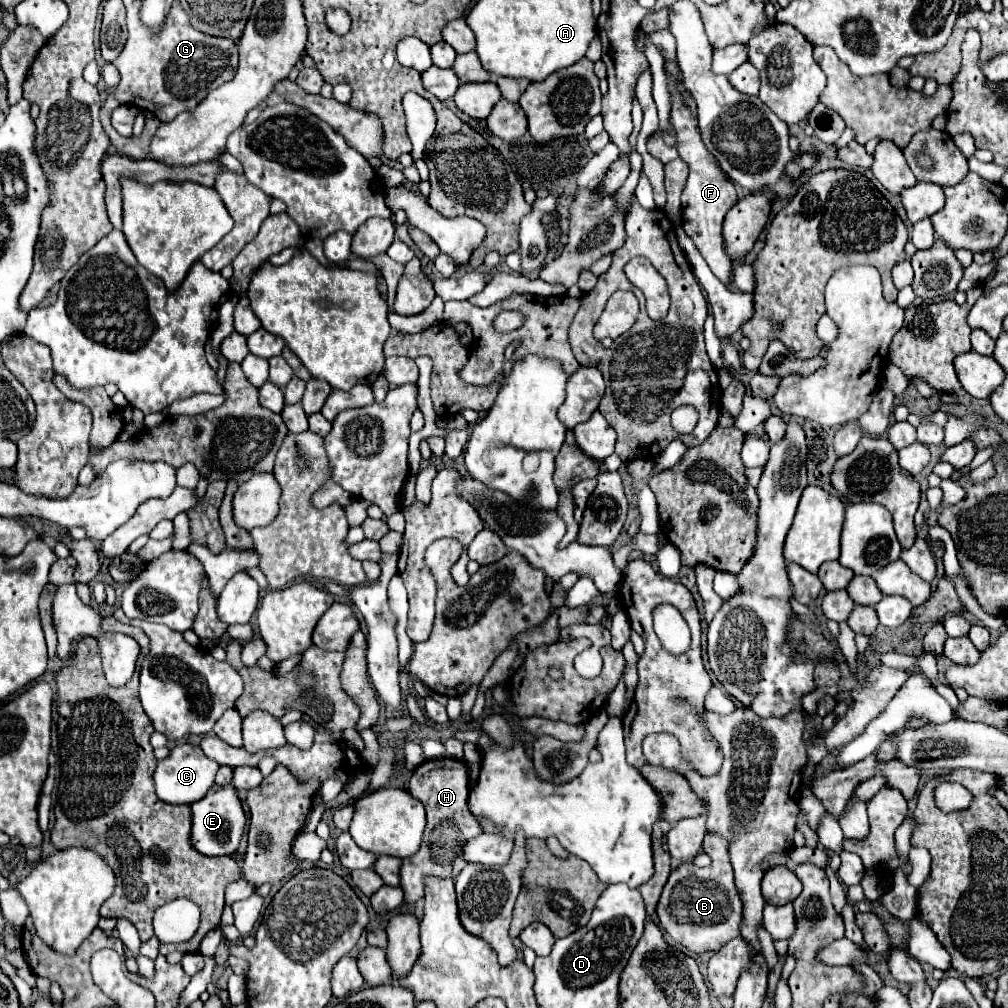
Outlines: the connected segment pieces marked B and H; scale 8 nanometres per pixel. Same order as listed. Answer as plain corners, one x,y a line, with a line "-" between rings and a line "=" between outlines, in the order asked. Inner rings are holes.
706,832
704,852
712,858
712,864
708,868
696,868
694,864
684,862
674,868
656,906
658,922
670,940
696,954
720,950
732,938
740,936
742,924
742,902
734,884
728,842
720,834
=
434,758
434,760
426,760
414,770
410,778
410,794
424,804
426,830
420,850
414,856
402,860
400,888
404,890
406,904
414,904
418,898
424,896
426,876
454,878
466,866
466,862
460,858
462,842
482,834
480,824
468,810
468,792
470,792
468,764
462,764
462,760

